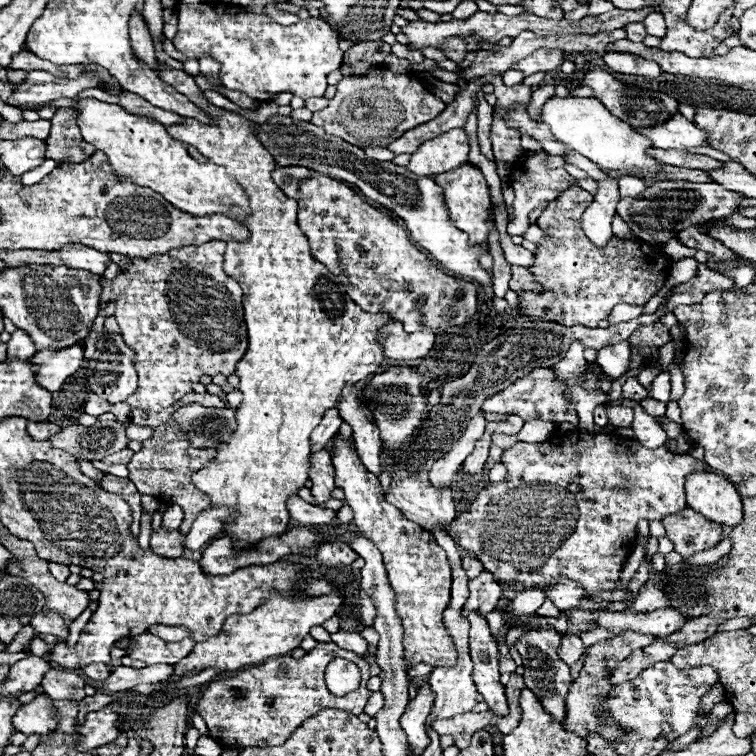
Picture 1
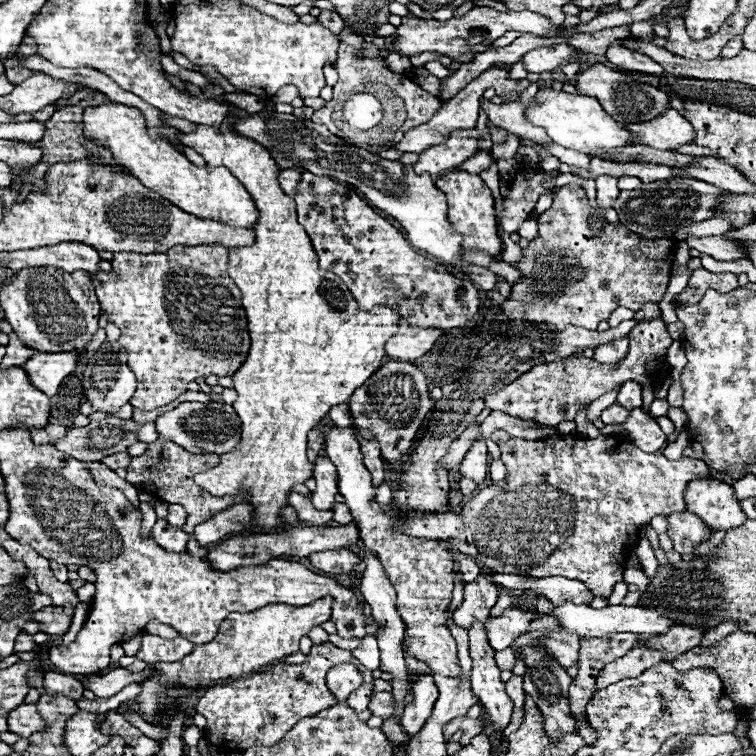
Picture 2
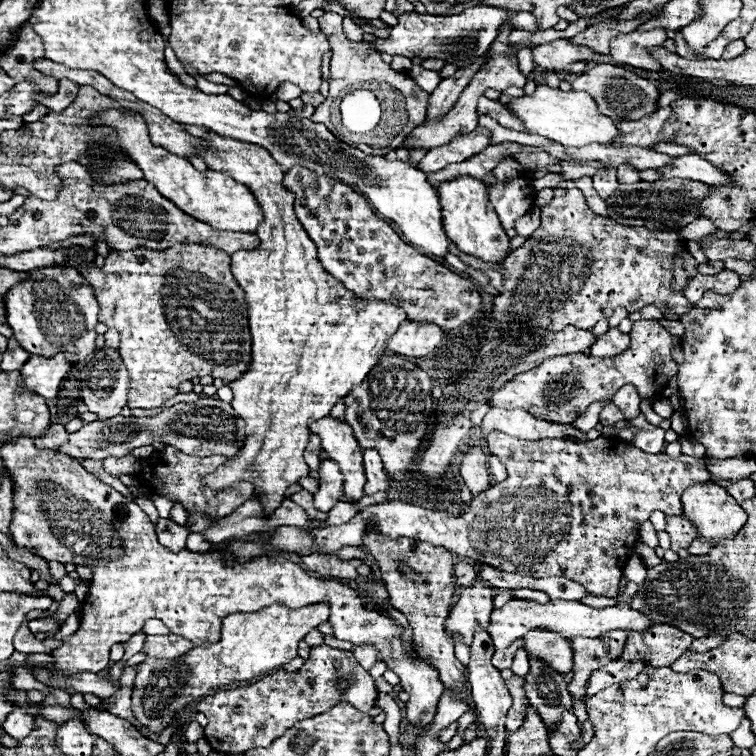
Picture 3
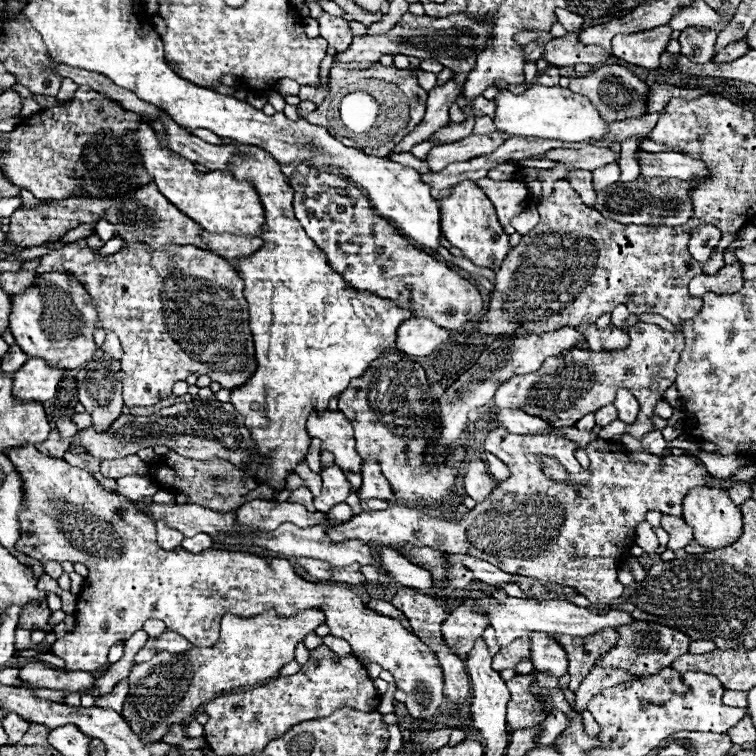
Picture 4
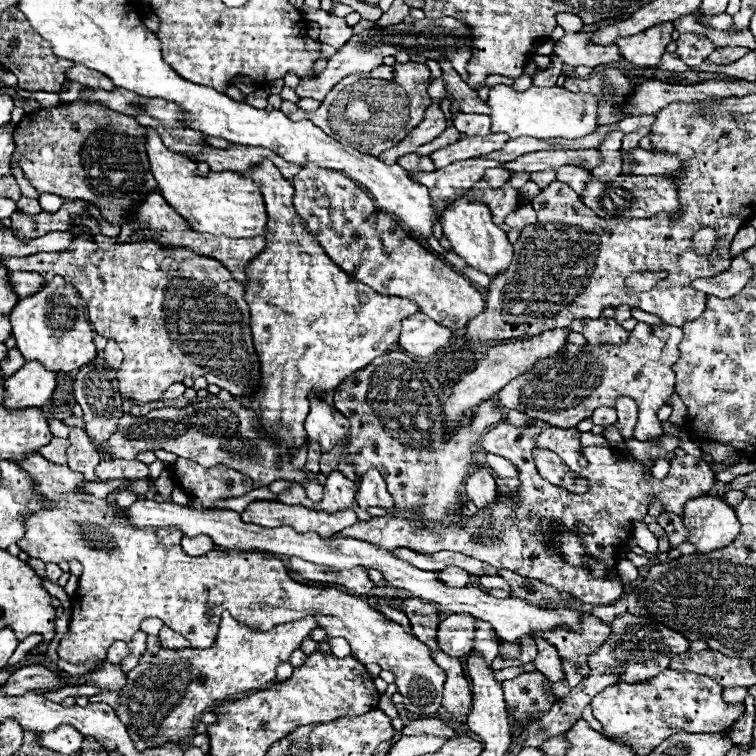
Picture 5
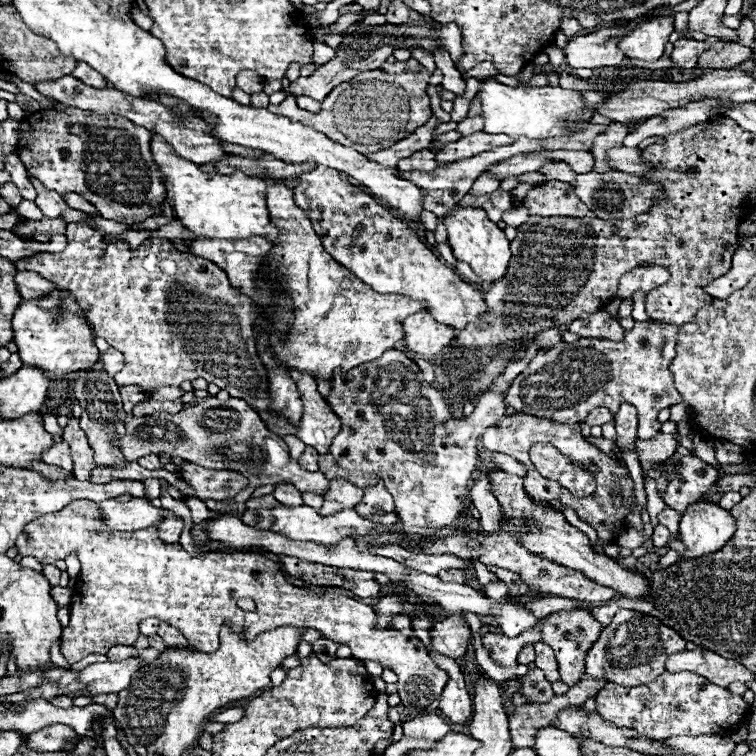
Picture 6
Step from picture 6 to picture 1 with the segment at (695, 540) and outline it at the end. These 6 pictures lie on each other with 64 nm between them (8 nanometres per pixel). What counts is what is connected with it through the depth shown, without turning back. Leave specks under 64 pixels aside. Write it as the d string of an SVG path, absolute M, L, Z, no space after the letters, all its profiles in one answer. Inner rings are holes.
M696 472L686 478L686 502L692 510L720 522L738 526L742 522L742 498L724 476L714 472Z

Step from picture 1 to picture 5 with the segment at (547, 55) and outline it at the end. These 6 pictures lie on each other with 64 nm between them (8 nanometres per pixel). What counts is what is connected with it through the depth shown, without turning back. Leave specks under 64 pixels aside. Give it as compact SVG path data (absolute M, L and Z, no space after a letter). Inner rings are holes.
M574 32L566 34L558 42L554 42L554 54L562 60L562 64L568 66L600 66L608 62L620 60L618 48L612 46L602 46L602 44L592 44L588 40L588 34L584 32Z

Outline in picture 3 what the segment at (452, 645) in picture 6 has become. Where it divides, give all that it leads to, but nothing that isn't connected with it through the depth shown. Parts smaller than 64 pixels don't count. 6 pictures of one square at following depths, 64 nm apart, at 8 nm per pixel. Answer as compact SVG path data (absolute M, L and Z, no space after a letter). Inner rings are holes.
M484 582L464 588L456 606L450 610L446 622L448 634L460 634L464 642L470 646L474 626L480 624L484 630L488 628L490 612L494 610L492 598L494 598L494 588L486 586Z

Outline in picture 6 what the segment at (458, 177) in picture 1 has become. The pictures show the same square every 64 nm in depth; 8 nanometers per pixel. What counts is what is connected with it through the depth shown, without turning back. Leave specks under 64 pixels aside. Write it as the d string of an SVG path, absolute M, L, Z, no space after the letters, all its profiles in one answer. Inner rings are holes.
M452 208L448 216L444 216L444 226L448 230L448 242L452 246L454 256L460 262L466 262L472 266L472 270L484 280L484 282L496 282L502 278L502 274L508 268L510 262L510 242L504 236L504 230L498 228L498 224L490 222L488 214L482 208Z

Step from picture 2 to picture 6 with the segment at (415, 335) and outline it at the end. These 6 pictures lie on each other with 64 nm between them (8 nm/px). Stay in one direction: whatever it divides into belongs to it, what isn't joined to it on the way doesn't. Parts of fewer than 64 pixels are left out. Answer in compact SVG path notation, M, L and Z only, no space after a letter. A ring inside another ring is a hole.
M416 312L404 320L406 348L422 358L438 354L454 338L454 328L438 324L428 312Z

